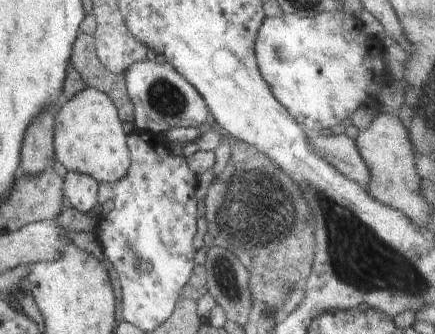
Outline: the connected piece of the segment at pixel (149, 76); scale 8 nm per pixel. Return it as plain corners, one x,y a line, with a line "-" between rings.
156,60
136,61
124,72
128,95
134,105
134,121
140,131
159,134
174,128
197,128
209,117
203,97
170,63

